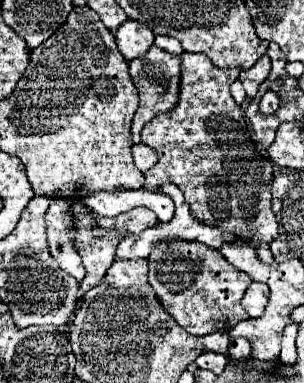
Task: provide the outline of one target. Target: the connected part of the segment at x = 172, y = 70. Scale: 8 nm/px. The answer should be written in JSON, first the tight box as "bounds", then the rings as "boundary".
{"bounds":[130,46,182,142],"boundary":[[[152,46],[142,58],[136,58],[130,62],[130,76],[134,86],[138,88],[140,106],[136,110],[136,116],[132,120],[132,142],[140,142],[142,128],[158,114],[170,114],[178,102],[180,94],[180,74],[182,74],[182,56],[172,56],[166,50],[160,50]]]}

